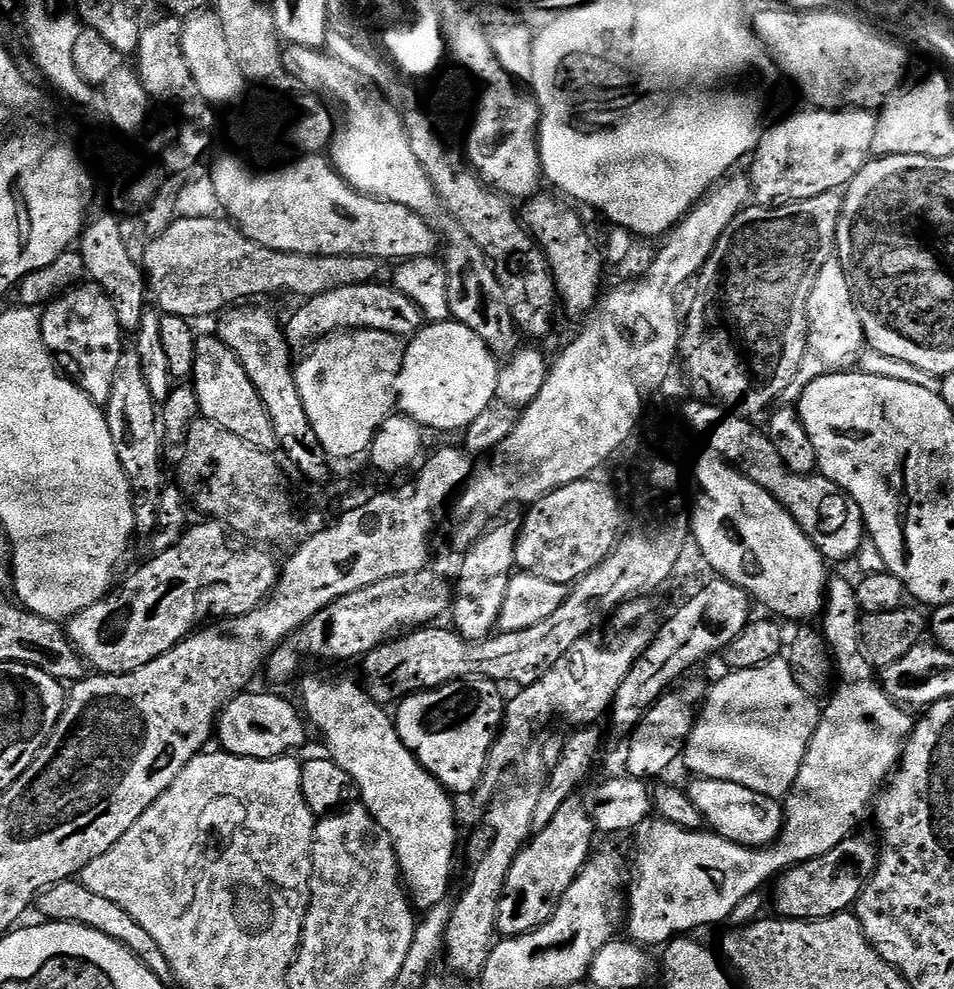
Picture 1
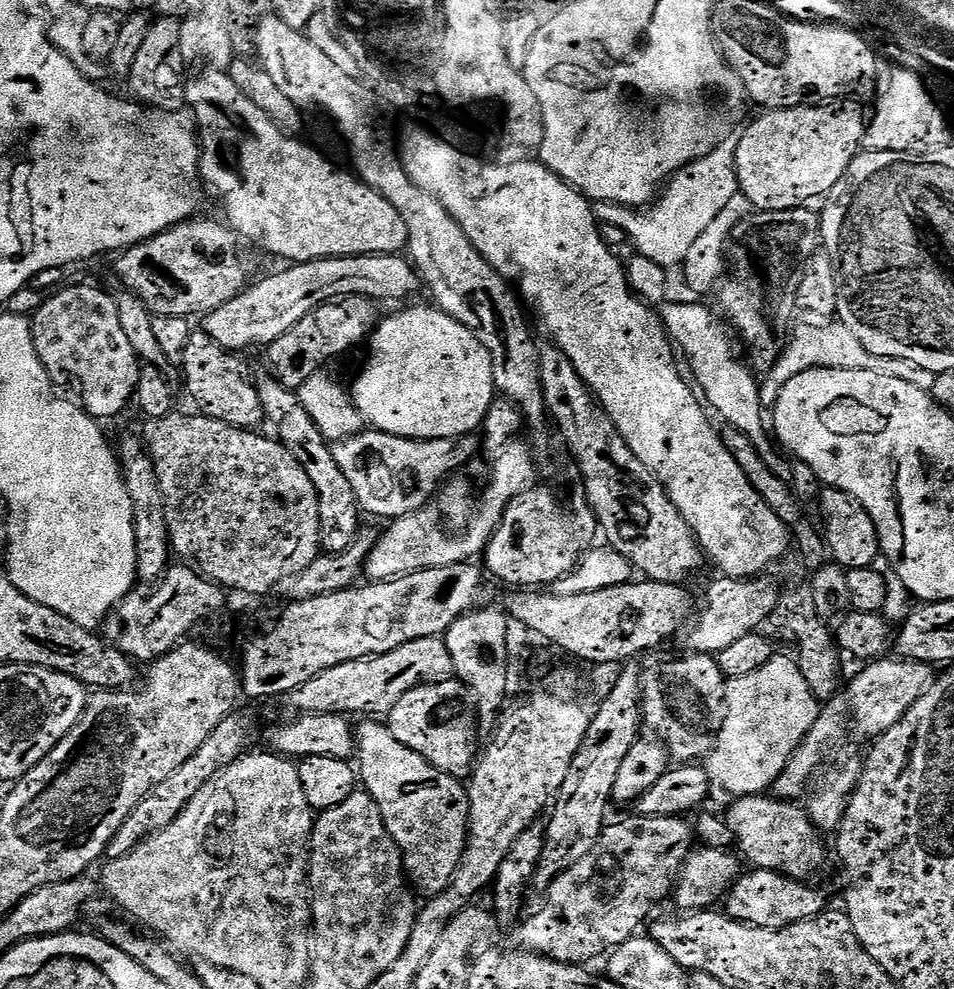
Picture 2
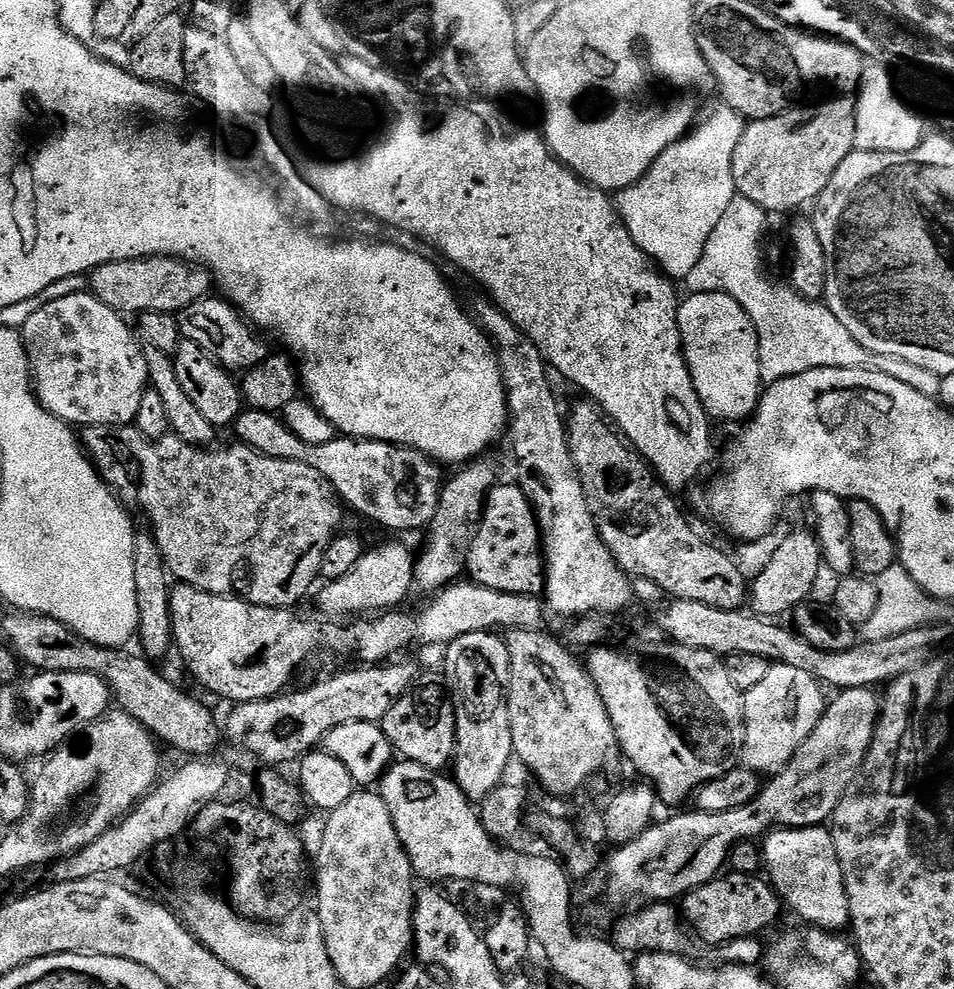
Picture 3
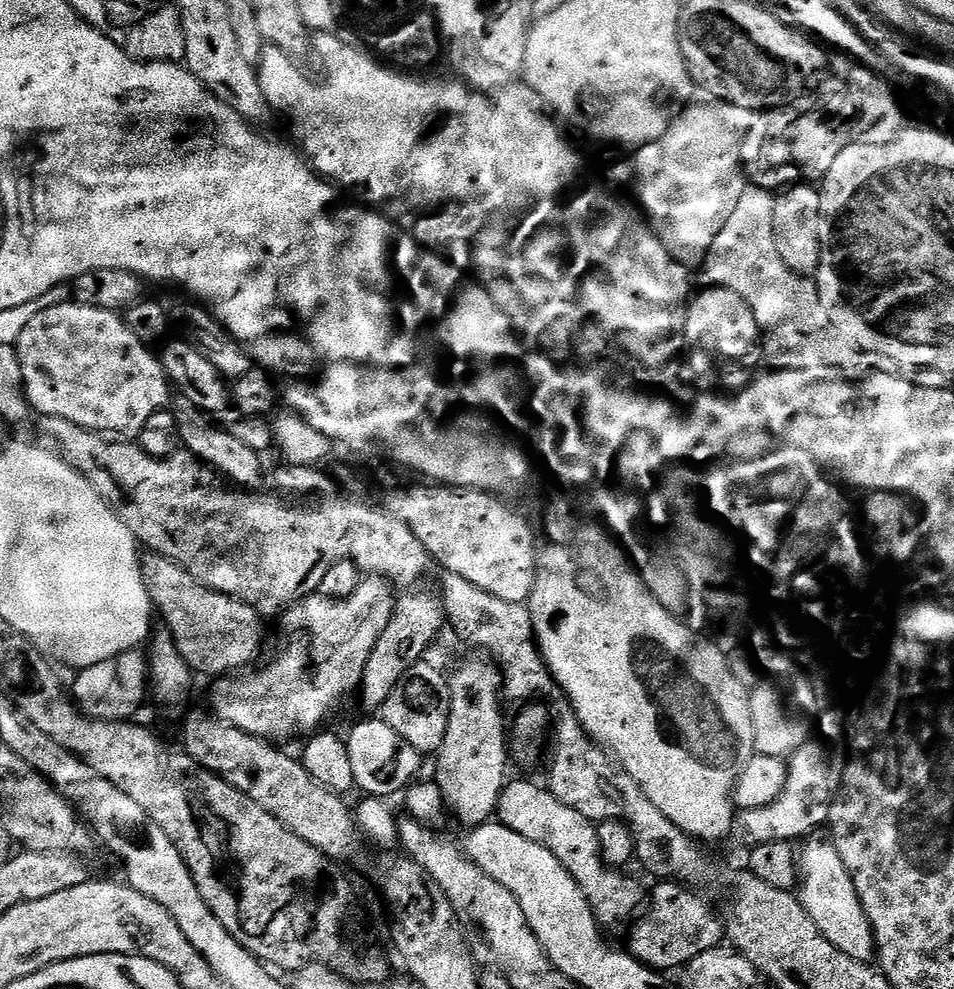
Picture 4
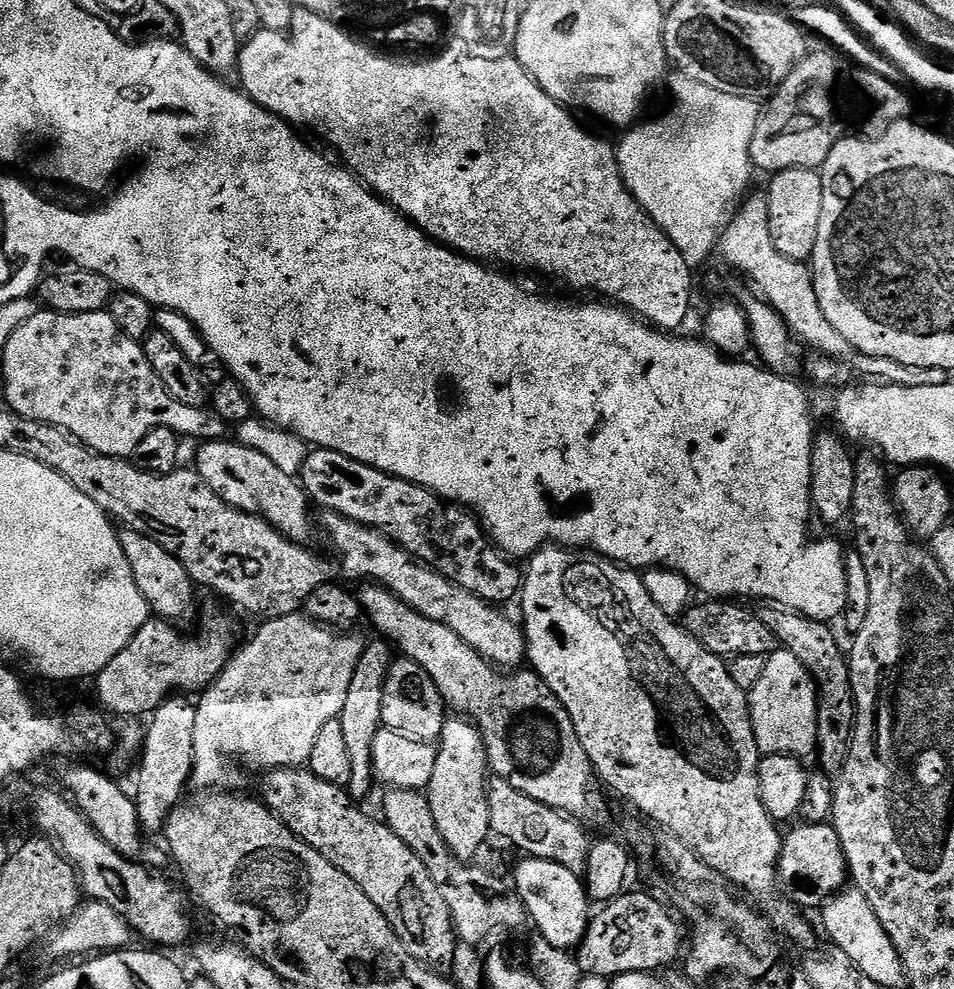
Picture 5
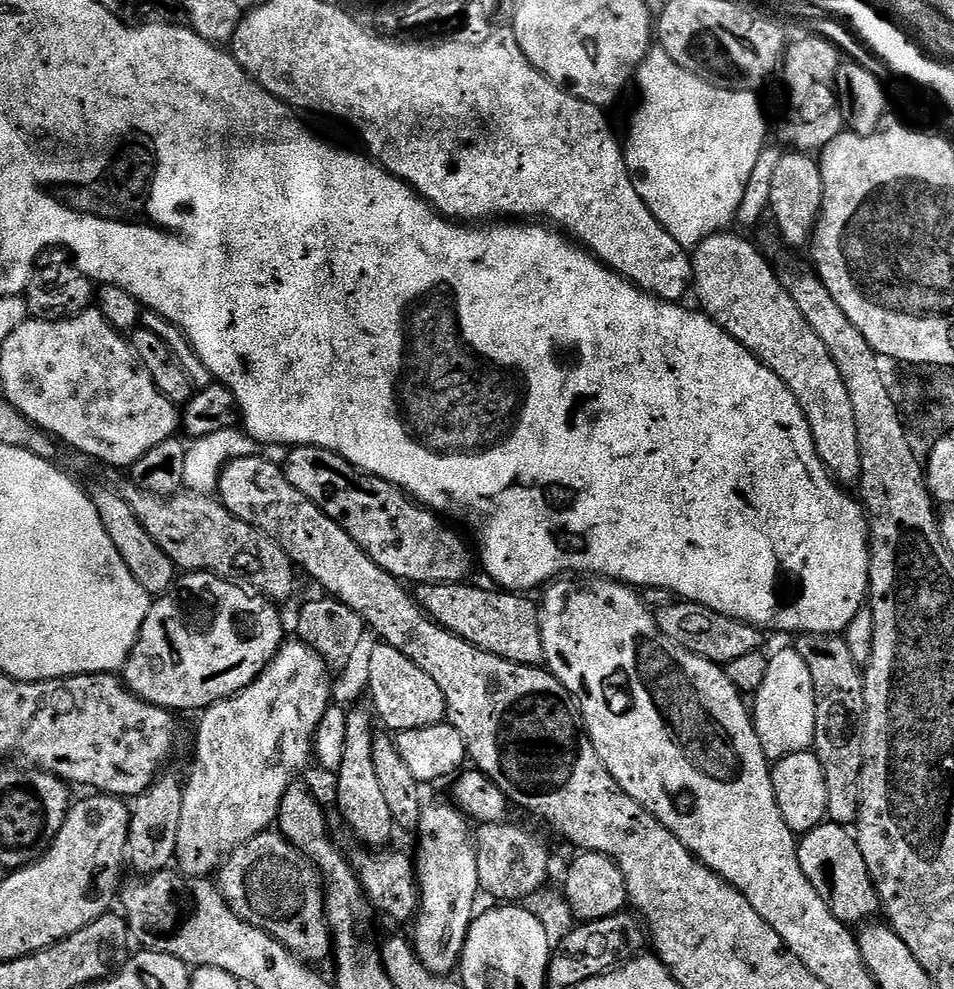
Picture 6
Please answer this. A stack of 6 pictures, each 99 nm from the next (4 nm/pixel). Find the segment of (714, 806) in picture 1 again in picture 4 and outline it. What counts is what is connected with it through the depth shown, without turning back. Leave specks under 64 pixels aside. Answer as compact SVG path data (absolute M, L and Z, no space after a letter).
M809 839L803 849L798 852L798 872L802 879L798 884L800 904L814 920L814 926L822 935L831 942L842 954L846 954L855 960L871 961L876 956L876 937L872 935L872 924L868 921L868 915L864 912L862 902L854 890L852 874L846 870L842 858L838 858L838 850L827 839Z

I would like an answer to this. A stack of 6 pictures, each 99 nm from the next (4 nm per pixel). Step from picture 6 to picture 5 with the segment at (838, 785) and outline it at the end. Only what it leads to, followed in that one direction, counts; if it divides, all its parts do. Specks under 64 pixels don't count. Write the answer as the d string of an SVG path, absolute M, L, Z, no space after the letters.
M764 602L755 609L758 618L762 618L765 626L773 631L781 645L816 681L818 689L818 705L816 708L816 743L820 764L828 772L839 774L852 749L852 733L856 731L856 698L852 687L851 672L848 669L849 657L840 649L836 636L829 625L823 620L806 618L794 610L781 604Z

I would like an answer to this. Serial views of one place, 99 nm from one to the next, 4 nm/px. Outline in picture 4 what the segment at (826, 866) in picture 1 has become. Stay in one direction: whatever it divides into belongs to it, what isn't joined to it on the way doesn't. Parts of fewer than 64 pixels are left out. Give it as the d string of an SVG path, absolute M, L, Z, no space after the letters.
M660 882L653 892L650 892L650 908L652 904L652 913L649 916L641 915L639 917L640 925L628 936L627 951L634 959L647 966L657 970L668 970L664 968L683 969L698 954L706 954L706 950L721 947L725 939L726 932L722 927L722 920L719 915L712 913L712 908L700 896L695 896L691 887L685 886L679 882Z

